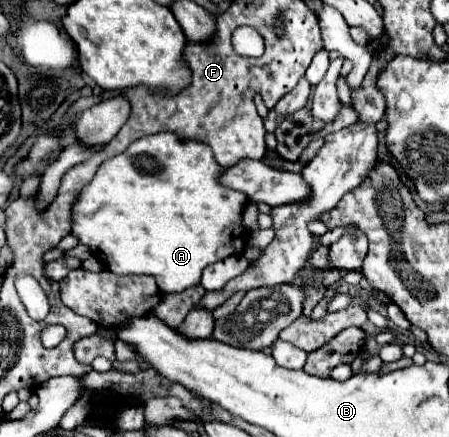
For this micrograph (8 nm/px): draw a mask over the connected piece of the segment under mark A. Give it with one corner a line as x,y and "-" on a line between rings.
156,133
156,135
148,135
142,137
138,141
134,141
122,155
116,155
112,159
108,159
106,163
102,163
94,175
94,179
82,189
82,193
78,195
78,201
74,203
74,227
72,227
72,235
76,235
80,239
80,243
88,245
92,249
92,255
104,263
104,267
108,271
112,271
114,275
152,275
160,287
162,293
178,293
184,291
188,287
194,287
200,283
200,275
204,271
204,267
222,261
226,257
232,255
240,255
246,247
246,239
248,239
248,231
242,225
242,213
244,207
248,203
248,197
240,191
228,189
224,185
220,185
218,177
222,175
222,167
216,163
212,149
200,141
192,141
192,139
180,139
176,133

